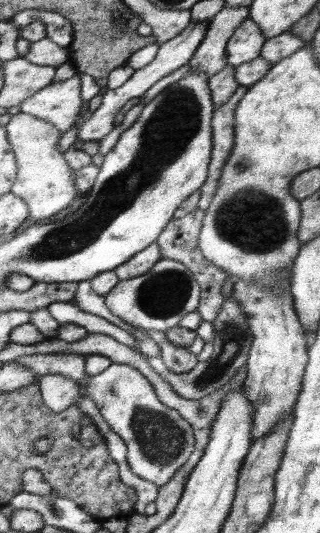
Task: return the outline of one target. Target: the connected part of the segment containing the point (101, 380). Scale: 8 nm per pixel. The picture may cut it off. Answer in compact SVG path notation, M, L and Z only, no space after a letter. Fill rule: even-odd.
M75 353L26 356L17 361L38 374L64 374L81 384L84 396L93 398L104 418L128 443L128 462L146 480L167 485L194 454L195 428L178 410L162 402L151 379L129 364L113 363L102 374L83 373L82 358Z

